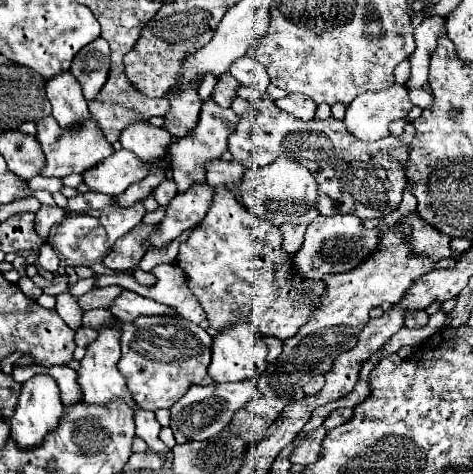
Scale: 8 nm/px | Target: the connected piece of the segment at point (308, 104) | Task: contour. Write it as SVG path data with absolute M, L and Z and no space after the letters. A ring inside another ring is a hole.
M287 94L285 98L275 100L275 104L299 120L311 120L317 110L317 104L303 94Z

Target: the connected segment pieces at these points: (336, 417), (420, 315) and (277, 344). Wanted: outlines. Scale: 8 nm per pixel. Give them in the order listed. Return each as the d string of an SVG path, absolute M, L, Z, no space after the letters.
M339 408L339 410L333 410L325 420L323 420L323 428L335 428L335 426L341 426L345 424L349 418L353 416L353 410L351 408Z
M421 310L421 312L409 312L407 318L405 318L405 326L407 328L423 328L427 324L427 320L429 320L429 316L427 316L425 310Z
M263 338L263 340L265 340L265 344L267 344L267 348L269 348L267 362L273 362L273 360L281 354L281 346L283 346L283 342L281 342L279 338Z

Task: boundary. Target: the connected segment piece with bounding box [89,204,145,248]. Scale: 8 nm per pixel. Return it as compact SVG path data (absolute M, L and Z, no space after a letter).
M135 204L131 208L107 206L107 208L99 210L99 212L89 212L89 214L95 216L105 226L107 236L109 236L107 246L111 248L117 238L121 238L123 234L127 234L129 230L133 230L141 222L141 218L145 214L145 208L143 208L143 204Z

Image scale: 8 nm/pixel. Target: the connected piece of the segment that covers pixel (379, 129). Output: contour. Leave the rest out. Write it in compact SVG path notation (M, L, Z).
M393 84L387 90L365 92L357 96L345 110L345 128L357 140L377 142L389 136L387 126L393 120L405 118L413 108L407 88Z

